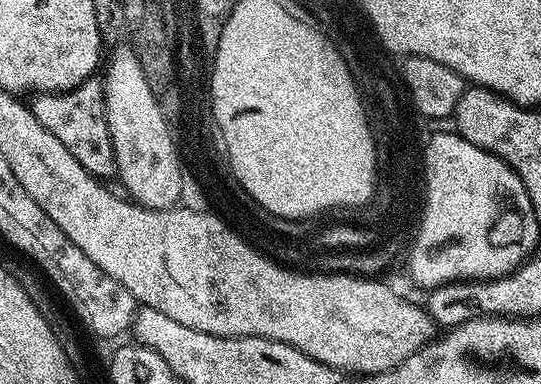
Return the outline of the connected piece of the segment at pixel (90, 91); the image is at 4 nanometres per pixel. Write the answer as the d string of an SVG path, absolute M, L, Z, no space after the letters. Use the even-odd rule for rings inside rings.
M97 76L90 77L80 87L69 89L67 93L39 93L33 98L32 108L36 119L44 123L64 147L75 150L78 162L99 179L113 178L118 172L112 139L108 131L106 104L102 98L102 81Z

